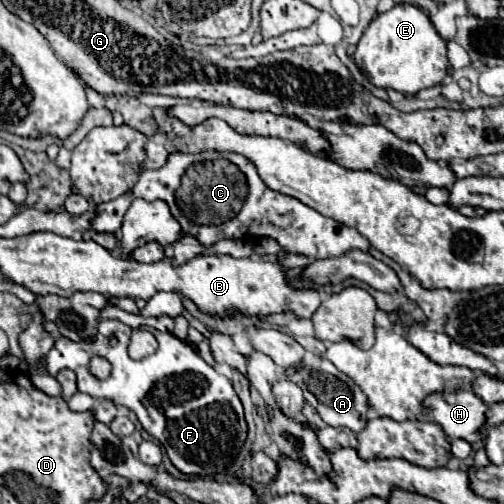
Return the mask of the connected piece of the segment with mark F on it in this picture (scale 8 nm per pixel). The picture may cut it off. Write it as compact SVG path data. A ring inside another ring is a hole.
M101 320L95 336L83 342L57 338L55 346L45 356L47 372L57 376L59 370L71 368L77 374L79 392L87 392L93 398L103 398L135 412L143 430L163 444L171 462L183 474L225 474L247 436L247 424L239 396L235 394L231 382L217 374L213 366L209 366L193 350L193 346L185 344L171 332L159 332L149 326L143 326L143 330L149 330L159 342L157 352L143 360L131 360L127 354L127 344L131 338L129 326L119 320ZM111 334L117 334L119 338L115 346L109 344ZM93 356L103 356L111 362L111 376L107 380L97 380L89 372L87 362Z

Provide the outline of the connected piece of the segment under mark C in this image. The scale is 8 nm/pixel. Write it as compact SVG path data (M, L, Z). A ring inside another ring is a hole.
M205 150L199 154L171 154L163 168L141 172L133 190L107 204L97 204L89 230L119 234L123 216L135 198L167 202L183 232L197 238L205 248L211 248L225 238L243 240L245 236L271 236L285 250L303 254L309 260L341 256L351 248L365 252L371 248L367 238L363 238L355 228L341 226L337 220L319 214L317 210L305 206L301 200L271 190L259 178L255 164L243 158L243 154L235 152Z

